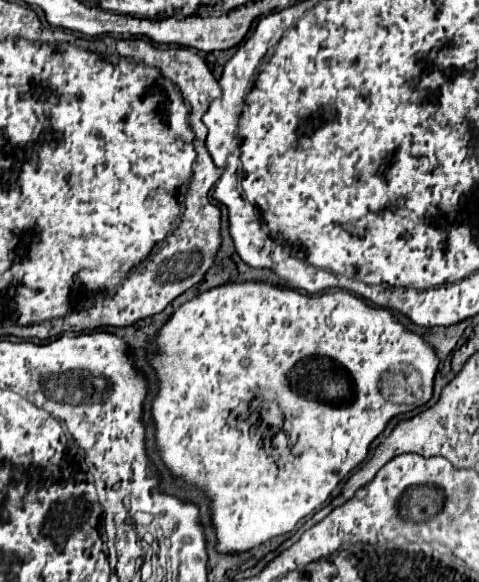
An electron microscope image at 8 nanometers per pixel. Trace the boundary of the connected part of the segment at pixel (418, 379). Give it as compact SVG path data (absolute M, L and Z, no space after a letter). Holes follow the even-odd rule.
M244 281L244 283L224 283L178 307L174 315L162 325L156 337L152 365L156 367L156 375L160 381L160 391L156 399L152 401L152 419L156 423L156 443L162 453L162 461L178 477L178 483L198 485L202 491L208 493L212 501L212 521L218 533L218 551L238 553L238 551L252 549L276 535L292 531L306 515L310 515L314 509L324 505L324 501L332 497L336 485L340 485L340 481L348 475L348 471L352 471L358 463L362 463L370 443L384 431L386 423L394 415L410 411L412 407L418 407L432 397L432 385L434 385L438 359L432 353L432 347L422 337L414 335L402 323L398 323L390 311L382 307L372 307L348 291L332 289L328 293L310 295L296 289L280 289L266 281ZM352 373L358 373L358 383L354 381ZM270 403L276 403L278 409L282 411L282 427L272 437L264 437L256 433L254 429L260 427L260 421L262 421L260 413ZM242 405L244 405L244 413L236 417L236 425L232 425L230 411Z

